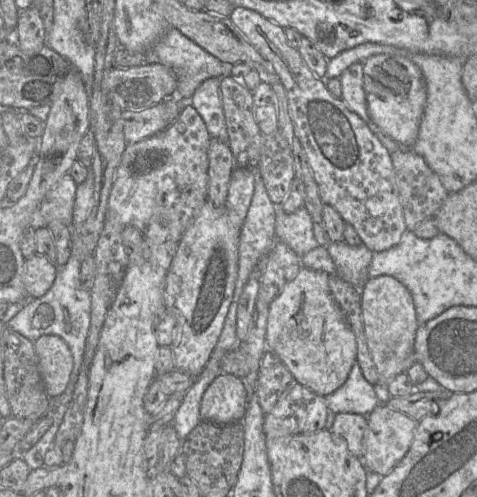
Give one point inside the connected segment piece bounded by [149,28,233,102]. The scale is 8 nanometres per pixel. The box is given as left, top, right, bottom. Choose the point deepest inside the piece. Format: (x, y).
(192, 64)

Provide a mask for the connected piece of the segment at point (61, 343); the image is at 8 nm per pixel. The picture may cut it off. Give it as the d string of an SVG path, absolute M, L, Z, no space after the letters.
M43 335L34 342L38 367L50 398L61 395L73 370L73 355L67 343L58 335Z

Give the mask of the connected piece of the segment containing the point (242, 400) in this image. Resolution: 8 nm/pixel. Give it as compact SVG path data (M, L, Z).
M221 373L202 396L201 418L216 424L241 423L248 399L249 395L239 377Z

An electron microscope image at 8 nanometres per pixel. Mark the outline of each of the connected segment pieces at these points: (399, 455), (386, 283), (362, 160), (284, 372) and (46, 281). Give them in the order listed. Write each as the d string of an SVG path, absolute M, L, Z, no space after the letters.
M379 404L367 416L362 461L368 471L385 476L406 455L414 439L417 421L408 415Z
M393 276L369 278L362 290L362 320L379 383L386 385L414 363L414 342L419 324L412 295Z
M234 7L229 17L248 42L267 61L273 74L283 84L288 97L289 114L294 125L294 132L313 171L323 205L330 205L337 210L344 222L354 227L362 240L362 245L373 253L382 252L397 245L407 231L407 227L391 154L387 148L342 99L336 99L331 95L326 87L326 80L316 77L298 49L289 45L283 27L256 11L244 7Z
M267 350L261 358L255 389L263 413L269 413L296 383L287 367Z
M35 254L25 259L24 286L28 297L40 298L52 287L58 272L58 265L46 256Z

